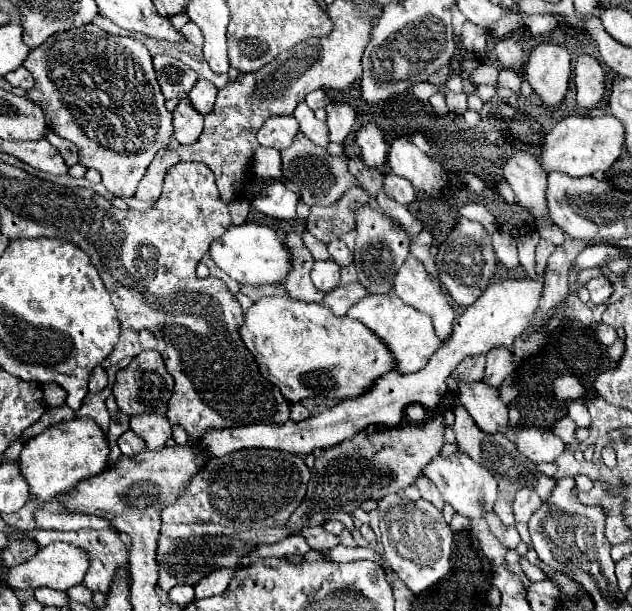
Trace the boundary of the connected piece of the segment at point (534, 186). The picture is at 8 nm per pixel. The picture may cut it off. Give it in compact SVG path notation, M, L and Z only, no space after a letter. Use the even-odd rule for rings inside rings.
M517 153L503 163L503 177L513 187L517 203L521 203L535 219L549 219L547 211L547 175L539 161L529 153Z

